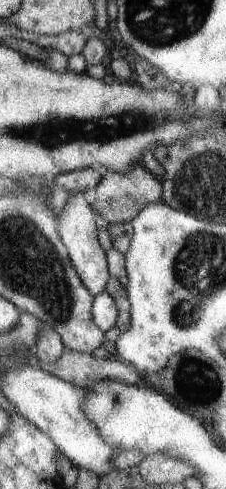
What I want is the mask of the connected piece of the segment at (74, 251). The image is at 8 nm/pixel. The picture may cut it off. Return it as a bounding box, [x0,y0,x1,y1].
[57,191,111,297]

